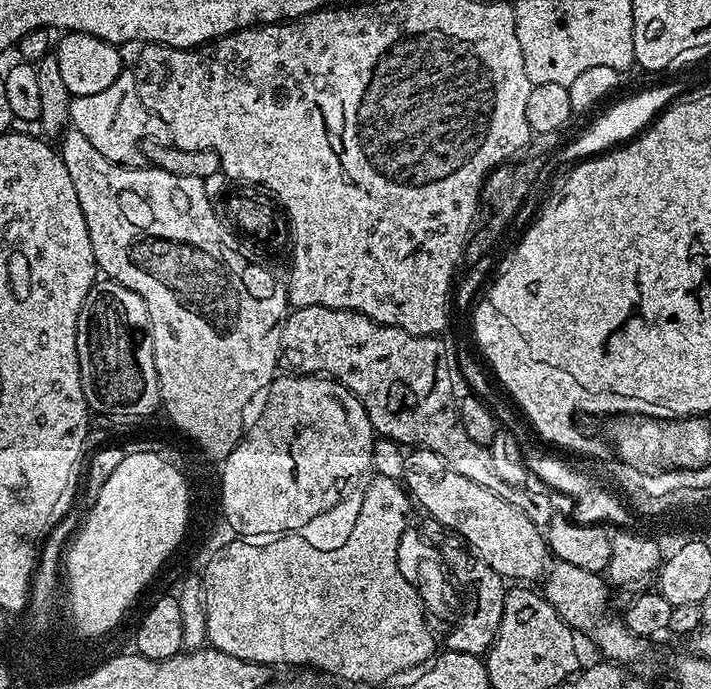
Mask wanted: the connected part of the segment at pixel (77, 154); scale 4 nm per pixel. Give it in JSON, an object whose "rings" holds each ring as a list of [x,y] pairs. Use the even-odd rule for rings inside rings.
{"rings":[[[69,127],[67,131],[59,137],[58,151],[66,170],[70,170],[70,182],[74,182],[74,190],[78,194],[78,206],[82,206],[82,218],[86,218],[86,230],[90,230],[90,246],[94,246],[94,258],[96,267],[107,279],[118,282],[126,286],[126,290],[132,290],[132,286],[138,288],[142,284],[156,284],[152,278],[138,278],[138,270],[130,264],[126,248],[128,242],[134,236],[140,234],[156,234],[156,236],[176,236],[176,222],[178,222],[178,212],[172,206],[172,202],[154,202],[154,186],[152,186],[153,176],[147,167],[127,168],[121,164],[112,164],[110,158],[102,158],[78,130]]]}

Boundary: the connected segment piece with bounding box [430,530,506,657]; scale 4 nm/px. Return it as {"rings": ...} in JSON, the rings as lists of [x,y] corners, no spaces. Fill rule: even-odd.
{"rings":[[[436,530],[436,533],[431,533],[430,539],[433,544],[438,546],[438,555],[446,565],[451,579],[461,589],[464,587],[468,591],[468,601],[464,604],[464,613],[461,614],[460,621],[448,632],[447,651],[483,657],[491,648],[494,638],[498,634],[498,626],[502,623],[506,580],[490,566],[486,566],[486,562],[482,562],[482,558],[478,558],[459,536],[445,535],[443,531]]]}

